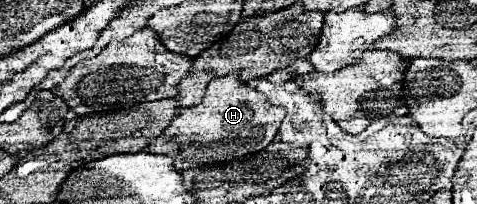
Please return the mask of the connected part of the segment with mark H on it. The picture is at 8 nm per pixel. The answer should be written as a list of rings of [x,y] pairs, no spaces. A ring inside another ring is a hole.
[[[228,74],[214,78],[206,86],[204,100],[192,108],[184,108],[184,112],[178,114],[160,136],[150,140],[148,150],[170,156],[178,170],[226,162],[264,150],[276,136],[284,116],[284,108],[272,106],[262,92],[240,82],[238,74]]]

